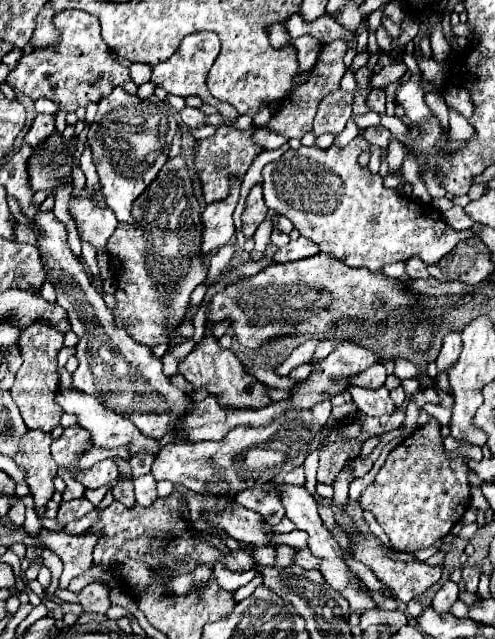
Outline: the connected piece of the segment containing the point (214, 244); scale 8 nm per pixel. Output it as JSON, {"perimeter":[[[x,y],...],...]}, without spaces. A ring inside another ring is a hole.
{"perimeter":[[[239,178],[231,180],[231,196],[227,200],[223,200],[223,204],[209,204],[205,208],[205,212],[201,214],[203,236],[201,236],[199,258],[205,258],[207,254],[225,246],[231,240],[231,236],[235,234],[233,210],[237,206],[239,190],[241,190]]]}

